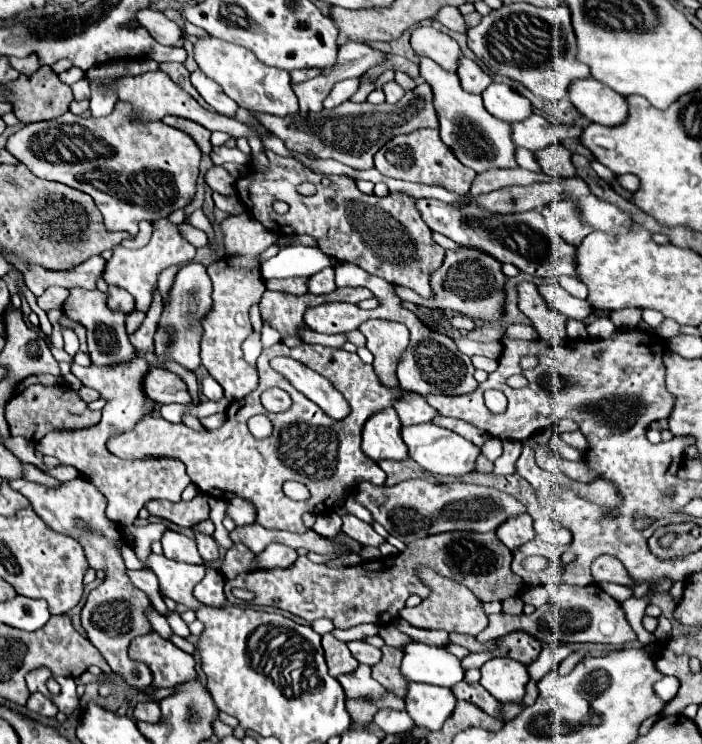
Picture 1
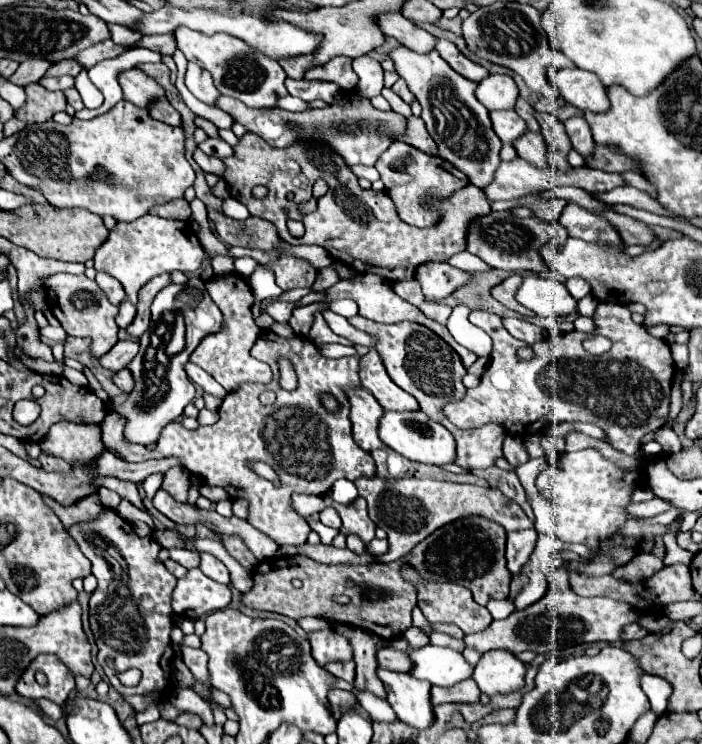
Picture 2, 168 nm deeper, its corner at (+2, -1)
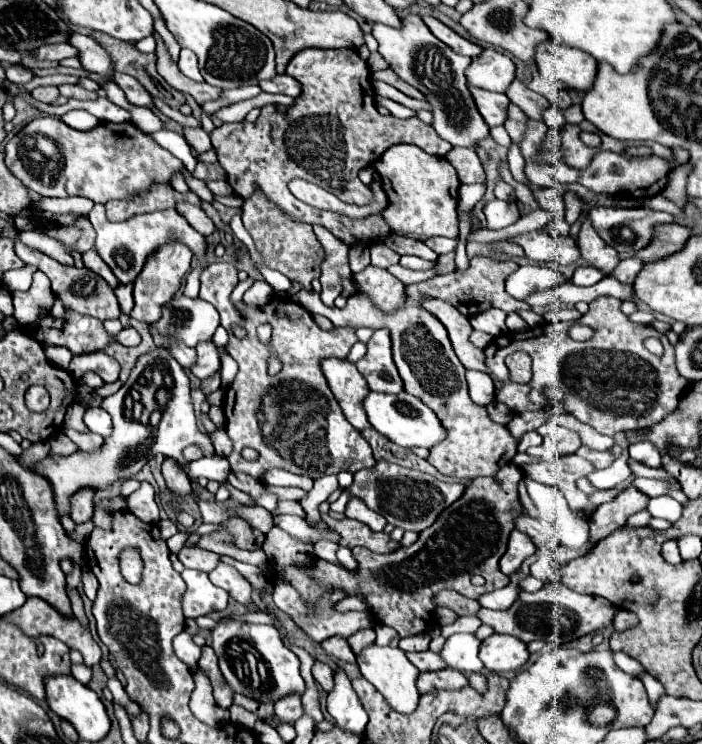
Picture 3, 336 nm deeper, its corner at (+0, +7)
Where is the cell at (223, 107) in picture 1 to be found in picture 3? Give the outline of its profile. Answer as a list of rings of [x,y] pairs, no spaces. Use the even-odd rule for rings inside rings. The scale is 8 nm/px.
[[[182,50],[180,52],[180,62],[178,68],[182,70],[182,74],[186,74],[188,78],[192,78],[194,82],[204,82],[200,70],[198,70],[198,58],[194,58],[194,54],[190,50]]]

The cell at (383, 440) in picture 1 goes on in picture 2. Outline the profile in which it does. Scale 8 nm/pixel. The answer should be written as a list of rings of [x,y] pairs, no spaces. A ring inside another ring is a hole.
[[[344,388],[344,392],[350,402],[352,436],[358,442],[358,446],[366,452],[384,448],[384,444],[376,436],[376,418],[380,418],[384,408],[364,388]]]

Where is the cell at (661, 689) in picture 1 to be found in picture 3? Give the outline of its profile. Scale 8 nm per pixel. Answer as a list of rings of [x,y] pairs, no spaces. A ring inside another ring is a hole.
[[[614,652],[614,662],[618,662],[618,666],[620,666],[624,672],[628,672],[628,674],[632,674],[632,676],[636,676],[636,678],[646,672],[638,660],[634,660],[634,658],[630,658],[630,656],[622,654],[622,652]]]

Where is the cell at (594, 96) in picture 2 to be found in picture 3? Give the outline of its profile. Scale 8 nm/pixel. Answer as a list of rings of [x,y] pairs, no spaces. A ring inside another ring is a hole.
[[[548,40],[536,48],[536,64],[542,76],[564,82],[570,90],[586,92],[594,86],[598,62],[590,54]]]

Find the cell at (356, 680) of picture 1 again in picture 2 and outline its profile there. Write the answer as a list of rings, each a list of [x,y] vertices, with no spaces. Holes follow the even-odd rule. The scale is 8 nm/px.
[[[354,660],[348,662],[328,662],[328,666],[324,666],[332,676],[342,678],[346,682],[354,682]]]

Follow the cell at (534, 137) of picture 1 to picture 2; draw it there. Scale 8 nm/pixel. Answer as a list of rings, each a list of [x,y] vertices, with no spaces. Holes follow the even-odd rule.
[[[492,110],[490,122],[502,142],[514,142],[524,132],[524,122],[514,110]]]

